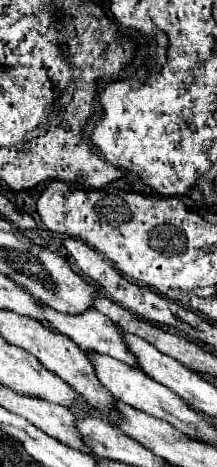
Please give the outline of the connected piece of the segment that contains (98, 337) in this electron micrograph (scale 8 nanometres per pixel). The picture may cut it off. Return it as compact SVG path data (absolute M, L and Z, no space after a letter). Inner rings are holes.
M43 305L45 317L47 321L63 335L71 337L71 341L75 341L79 345L79 349L91 349L103 355L109 355L117 361L123 361L131 367L139 367L137 357L133 357L133 353L127 349L125 341L123 341L123 333L121 327L117 323L113 323L109 317L105 317L103 313L89 309L83 315L65 315L59 313L47 305Z

